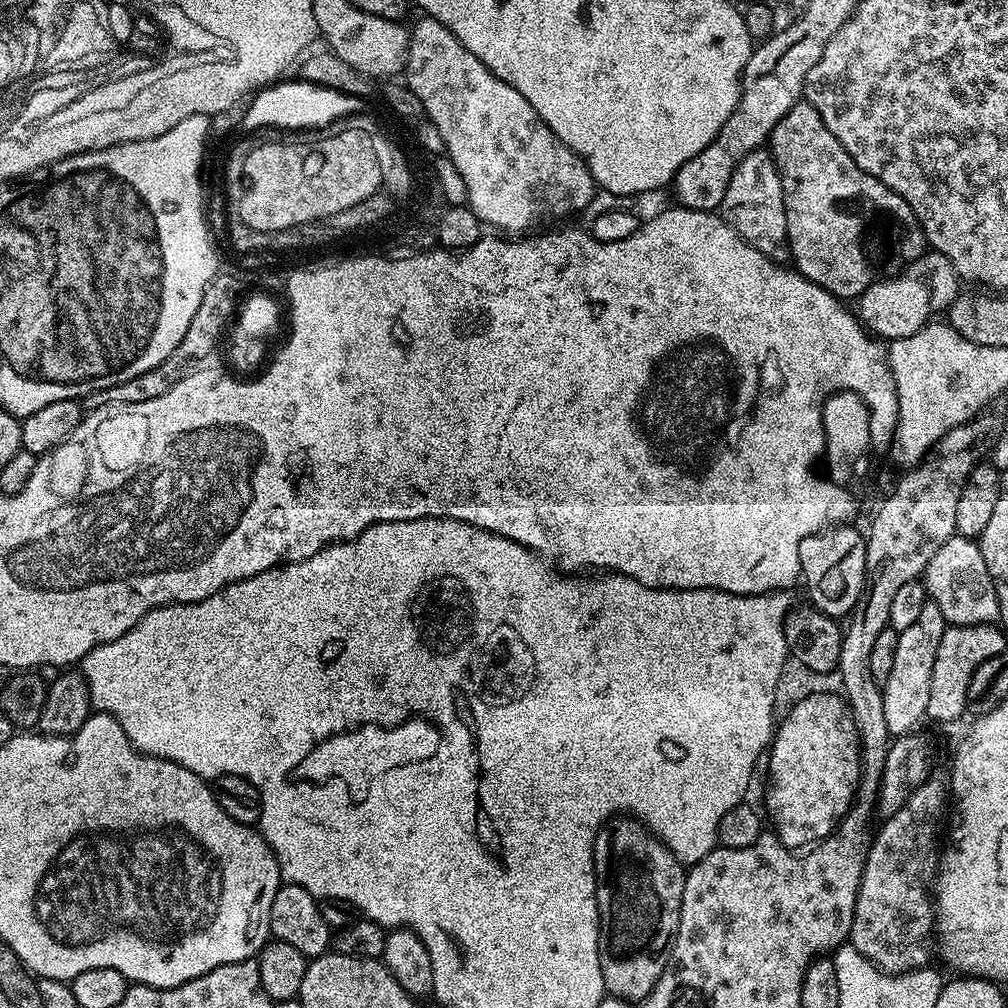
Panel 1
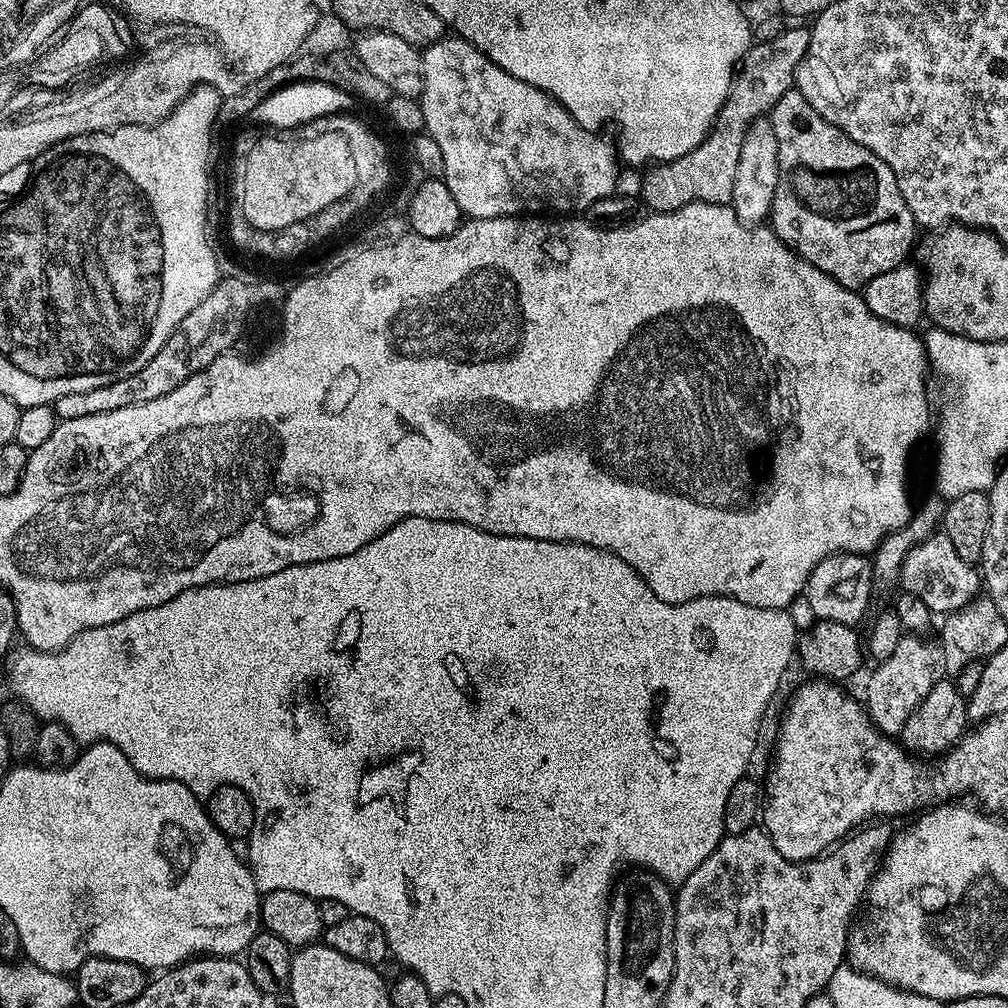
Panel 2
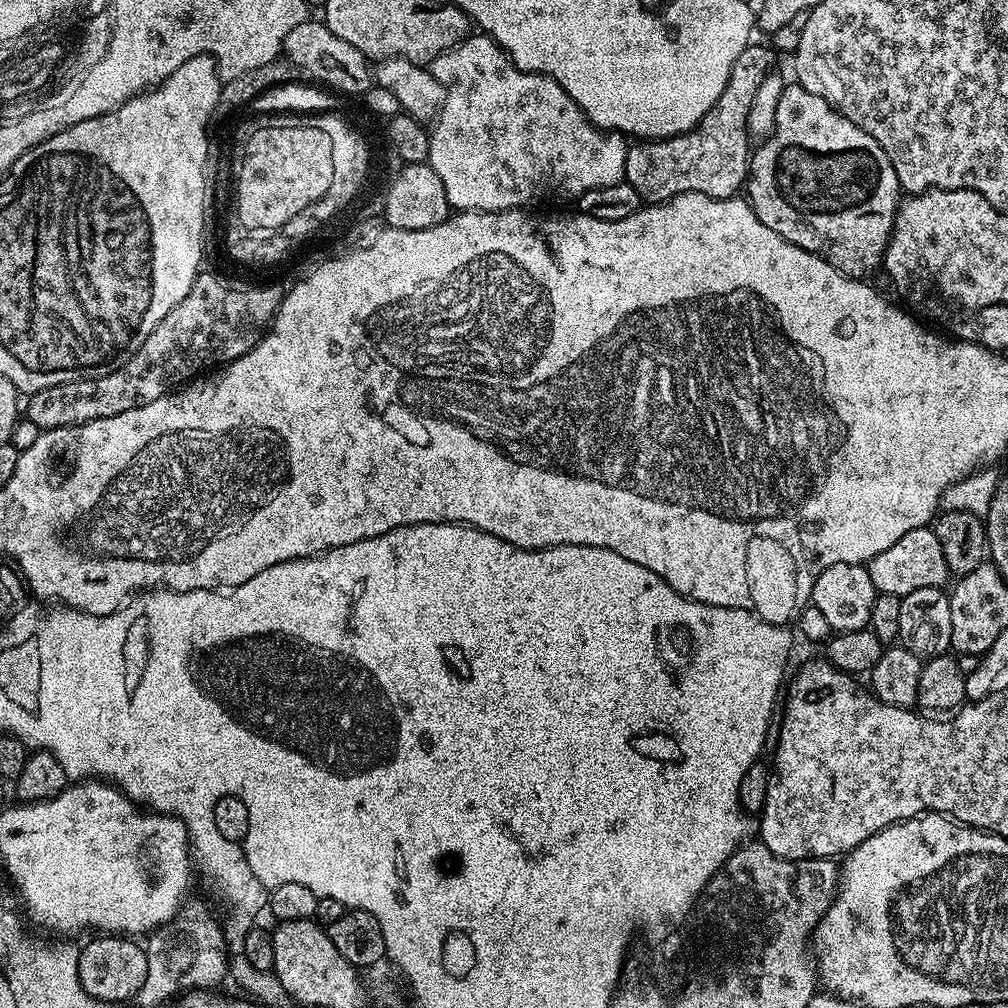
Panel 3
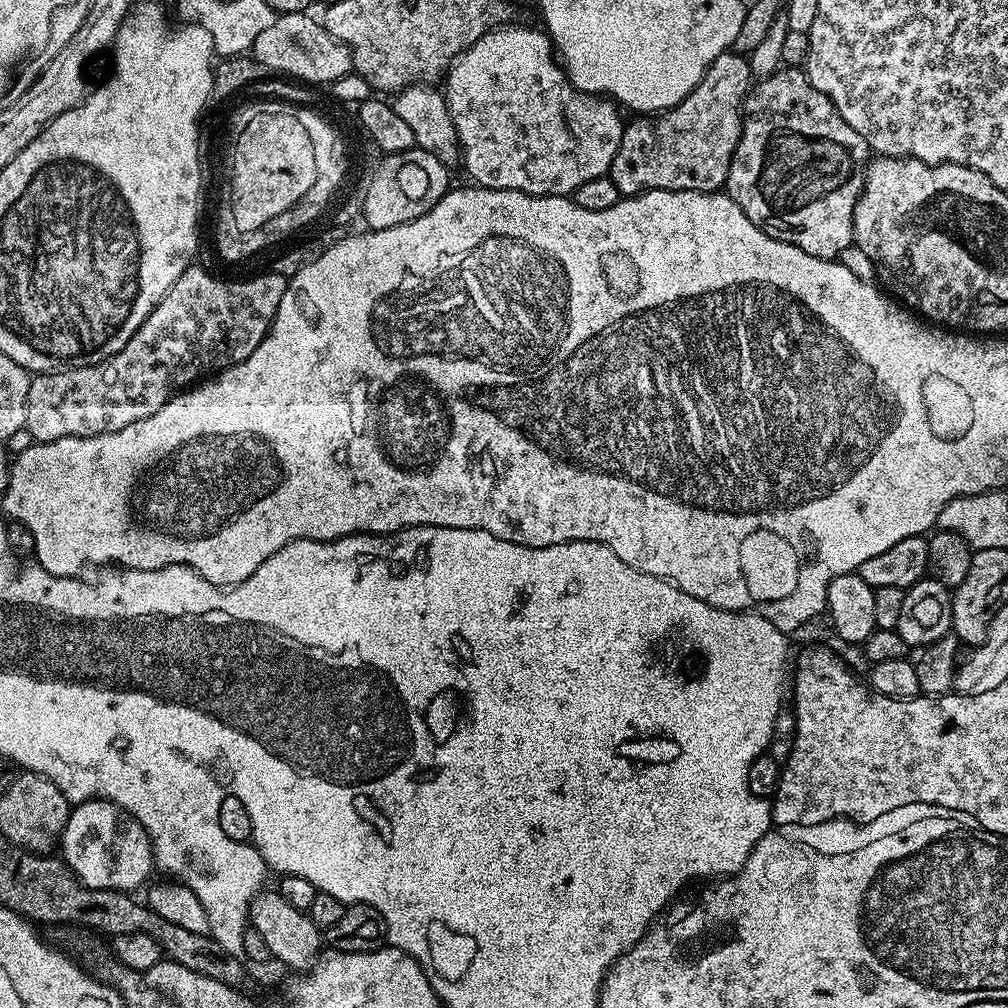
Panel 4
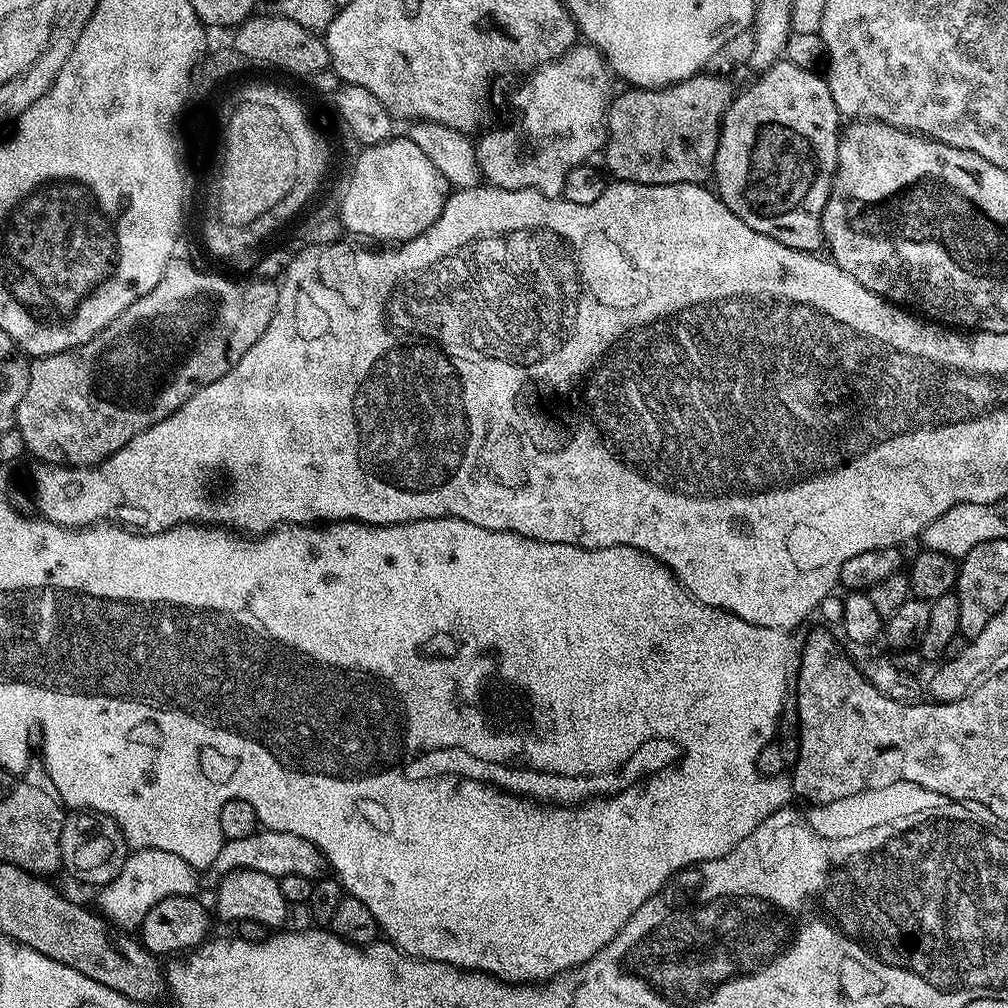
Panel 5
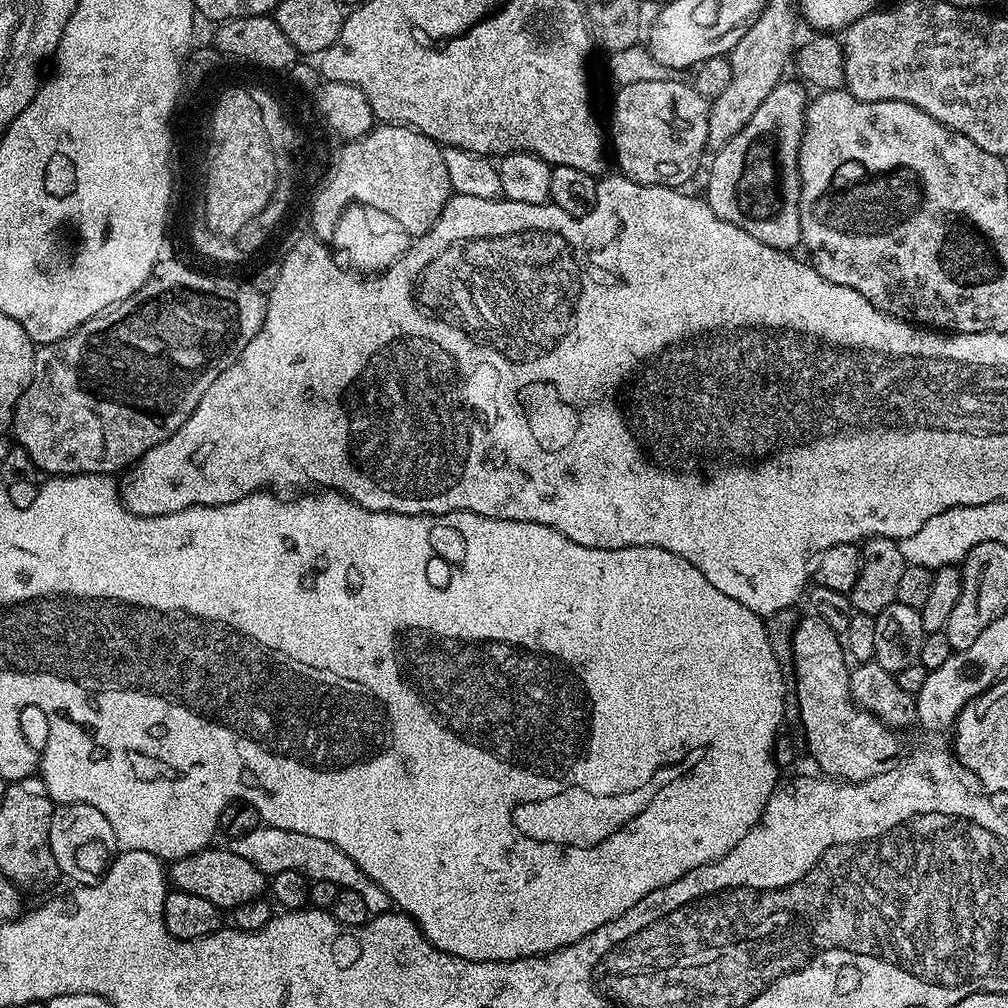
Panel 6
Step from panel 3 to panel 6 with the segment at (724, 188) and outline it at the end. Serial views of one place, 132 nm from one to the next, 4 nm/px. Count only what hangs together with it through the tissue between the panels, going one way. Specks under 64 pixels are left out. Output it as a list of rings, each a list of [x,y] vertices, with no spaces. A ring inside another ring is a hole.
[[[665,78],[658,81],[630,82],[629,84],[619,85],[615,89],[616,97],[612,100],[612,132],[610,128],[610,152],[616,155],[616,164],[619,175],[634,181],[635,184],[649,184],[650,186],[662,186],[663,188],[680,188],[696,172],[696,167],[700,164],[700,155],[708,148],[708,110],[710,102],[698,94],[698,90],[692,88],[691,83],[680,80]]]

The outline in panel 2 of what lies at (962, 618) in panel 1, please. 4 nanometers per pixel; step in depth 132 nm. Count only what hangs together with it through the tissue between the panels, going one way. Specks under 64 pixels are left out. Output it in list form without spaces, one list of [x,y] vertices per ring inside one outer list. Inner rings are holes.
[[[937,534],[924,540],[902,562],[899,587],[903,591],[914,594],[926,602],[926,606],[934,614],[947,614],[956,612],[962,606],[975,600],[982,592],[982,577],[977,565],[966,562],[954,550],[950,538]]]

